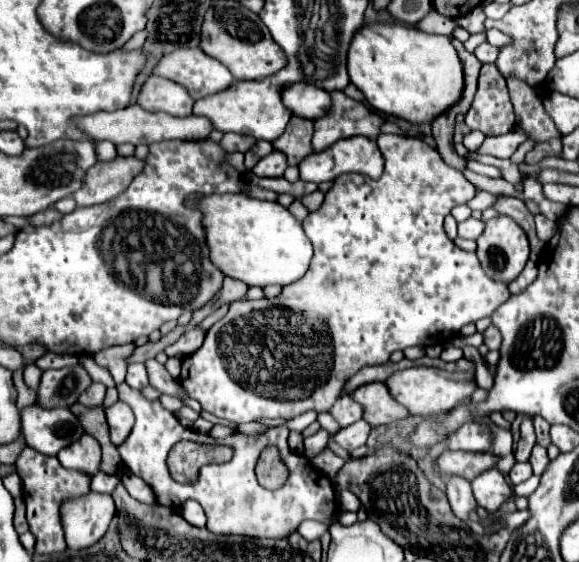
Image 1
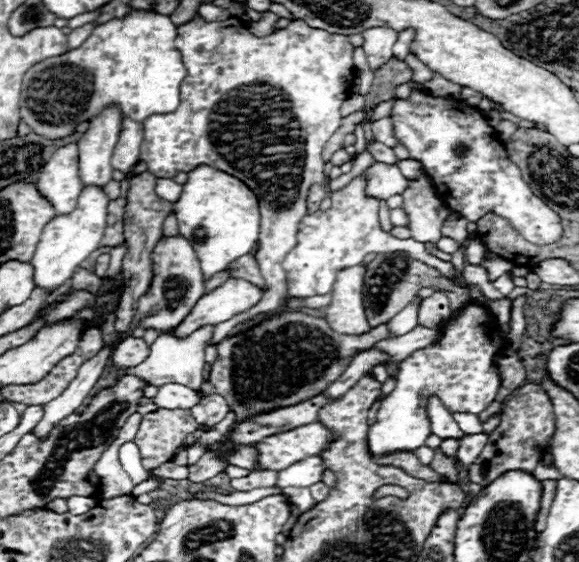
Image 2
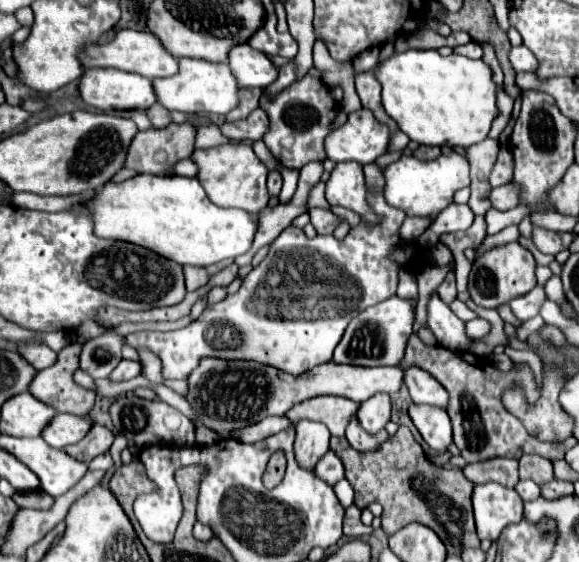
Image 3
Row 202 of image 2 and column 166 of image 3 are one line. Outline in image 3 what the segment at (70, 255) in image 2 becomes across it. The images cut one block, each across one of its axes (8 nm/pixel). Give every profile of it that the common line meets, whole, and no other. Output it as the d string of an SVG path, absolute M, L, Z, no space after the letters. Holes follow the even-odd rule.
M180 58L180 72L168 78L152 80L158 104L168 110L178 112L198 112L198 114L220 114L226 116L238 104L238 84L232 76L228 64L214 64L198 58Z

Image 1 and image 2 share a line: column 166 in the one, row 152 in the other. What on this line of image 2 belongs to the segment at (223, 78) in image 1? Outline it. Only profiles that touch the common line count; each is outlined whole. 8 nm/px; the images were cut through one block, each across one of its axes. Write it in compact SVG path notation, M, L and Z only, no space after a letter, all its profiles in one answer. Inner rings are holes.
M74 142L52 154L40 172L36 186L40 194L52 202L56 214L68 214L76 208L76 200L82 192L82 180L78 174L78 146Z

